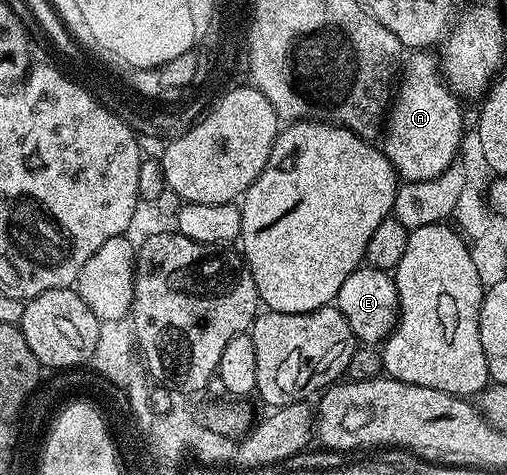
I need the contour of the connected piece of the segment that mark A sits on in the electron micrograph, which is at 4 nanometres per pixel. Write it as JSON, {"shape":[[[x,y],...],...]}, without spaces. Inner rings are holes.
{"shape":[[[415,50],[403,60],[384,123],[382,148],[403,182],[436,178],[455,162],[462,139],[461,102],[443,78],[439,60],[432,55],[427,50]]]}

